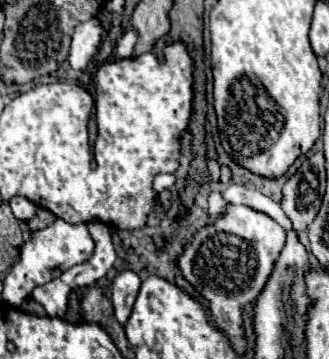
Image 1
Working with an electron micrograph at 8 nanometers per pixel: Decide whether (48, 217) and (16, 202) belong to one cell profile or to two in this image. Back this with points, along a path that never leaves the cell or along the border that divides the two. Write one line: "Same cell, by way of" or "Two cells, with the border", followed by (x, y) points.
Two cells, with the border (28, 223), (31, 219), (35, 218), (38, 207)

